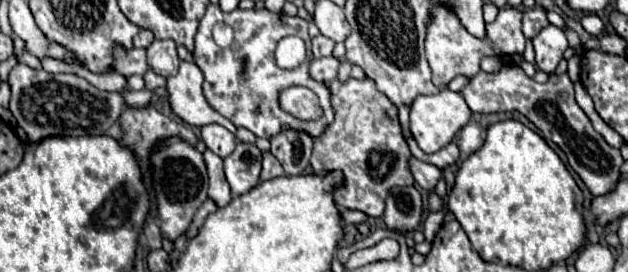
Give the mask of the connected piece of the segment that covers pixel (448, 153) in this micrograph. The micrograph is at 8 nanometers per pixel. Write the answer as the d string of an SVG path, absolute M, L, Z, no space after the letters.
M404 133L403 136L408 143L410 150L412 150L412 155L419 160L430 162L430 164L434 164L434 166L438 166L438 168L446 168L446 166L450 166L452 162L458 160L458 146L456 146L454 140L452 140L448 146L444 146L442 150L438 150L438 152L425 154L420 150L413 137L407 136Z

